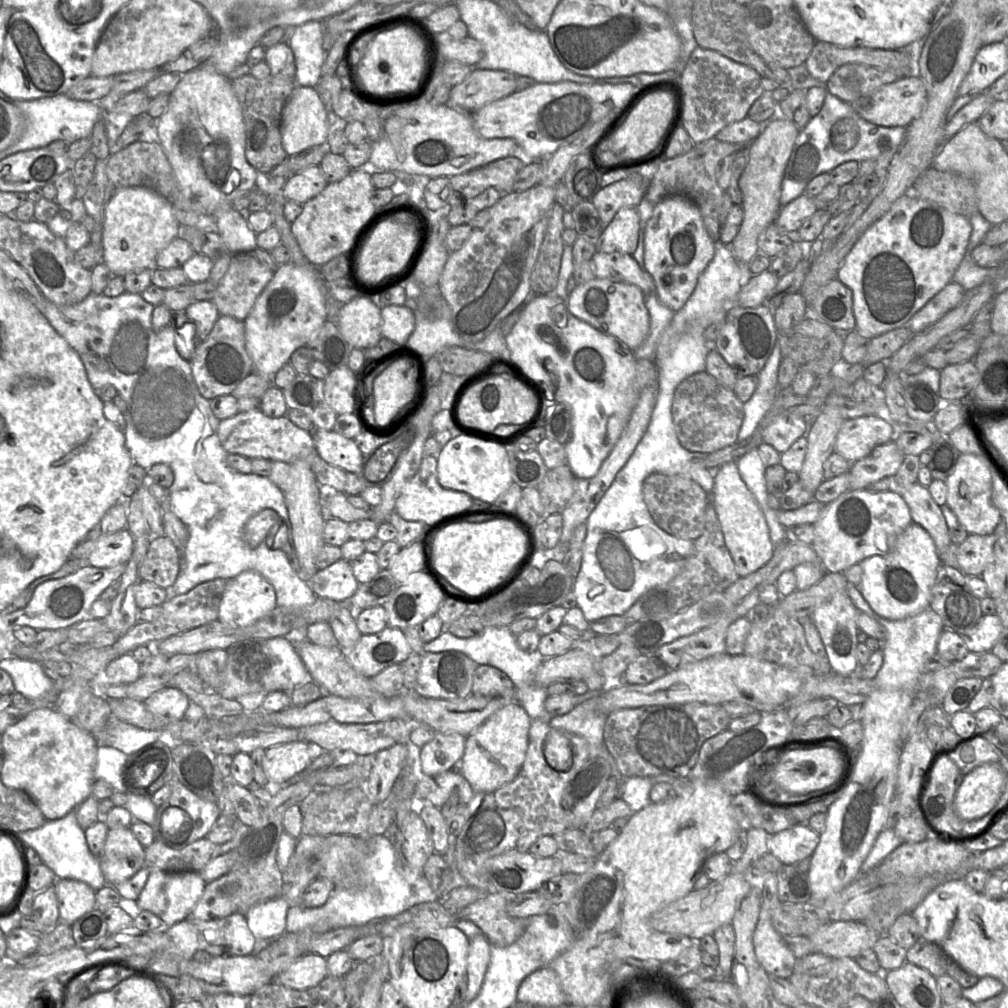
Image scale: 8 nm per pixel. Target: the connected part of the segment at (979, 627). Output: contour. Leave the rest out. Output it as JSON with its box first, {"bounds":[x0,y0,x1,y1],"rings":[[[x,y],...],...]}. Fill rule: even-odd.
{"bounds":[961,615,1002,652],"rings":[[[983,615],[968,632],[961,634],[969,652],[991,651],[1002,631],[1000,618],[995,615]]]}

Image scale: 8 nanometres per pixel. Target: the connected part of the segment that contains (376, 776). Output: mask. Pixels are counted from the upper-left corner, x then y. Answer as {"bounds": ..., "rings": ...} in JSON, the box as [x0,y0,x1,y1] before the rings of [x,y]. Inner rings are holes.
{"bounds":[359,743,408,804],"rings":[[[398,743],[374,755],[370,776],[365,782],[359,783],[371,803],[380,804],[388,797],[401,773],[406,769],[407,761],[408,746],[406,743]]]}

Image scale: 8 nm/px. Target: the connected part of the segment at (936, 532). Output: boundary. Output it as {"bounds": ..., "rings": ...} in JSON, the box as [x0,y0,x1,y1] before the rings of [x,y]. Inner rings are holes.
{"bounds":[890,476,952,557],"rings":[[[895,476],[890,478],[890,491],[897,492],[903,497],[909,507],[912,521],[929,533],[940,557],[952,543],[941,507],[934,501],[927,487],[918,482],[901,487],[896,482]]]}

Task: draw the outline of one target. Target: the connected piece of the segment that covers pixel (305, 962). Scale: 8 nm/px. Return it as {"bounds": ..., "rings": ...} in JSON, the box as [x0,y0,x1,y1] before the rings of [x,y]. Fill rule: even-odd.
{"bounds":[274,953,328,990],"rings":[[[306,953],[280,972],[274,980],[286,987],[304,990],[318,985],[328,975],[327,959],[318,954]]]}

